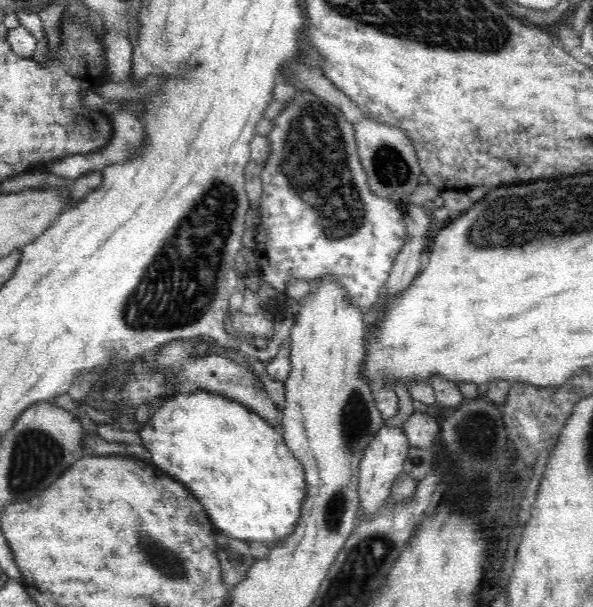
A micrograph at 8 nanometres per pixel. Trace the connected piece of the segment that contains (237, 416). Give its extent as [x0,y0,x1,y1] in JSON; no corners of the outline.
[139,392,307,547]

